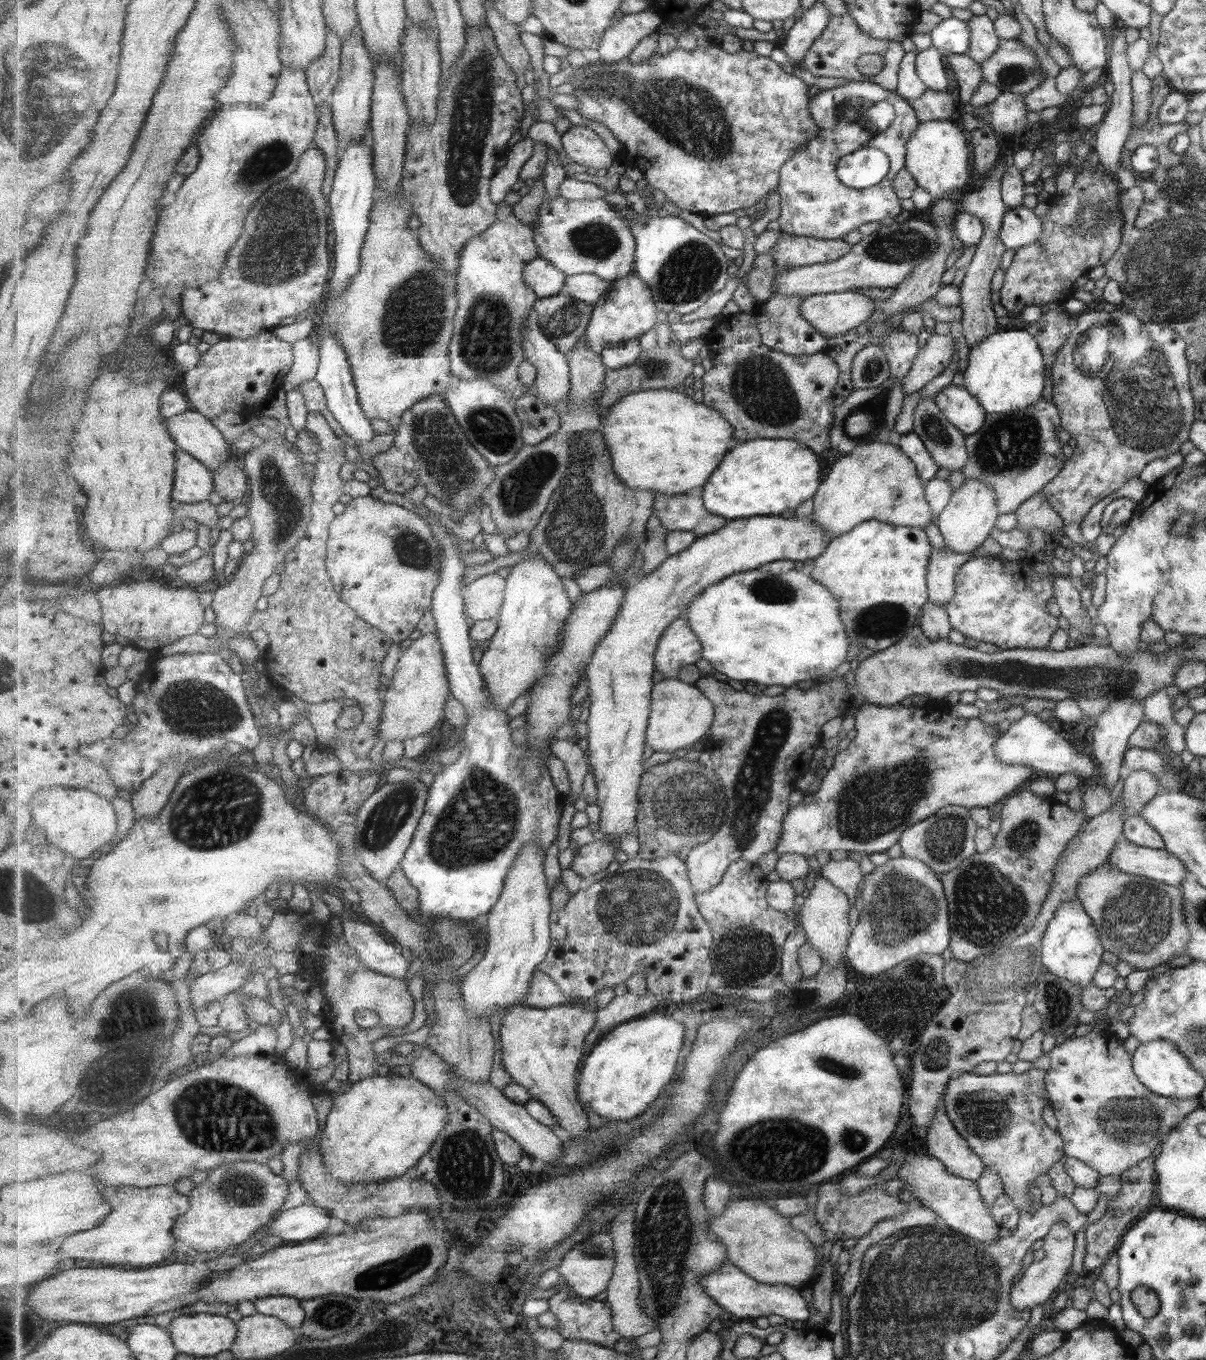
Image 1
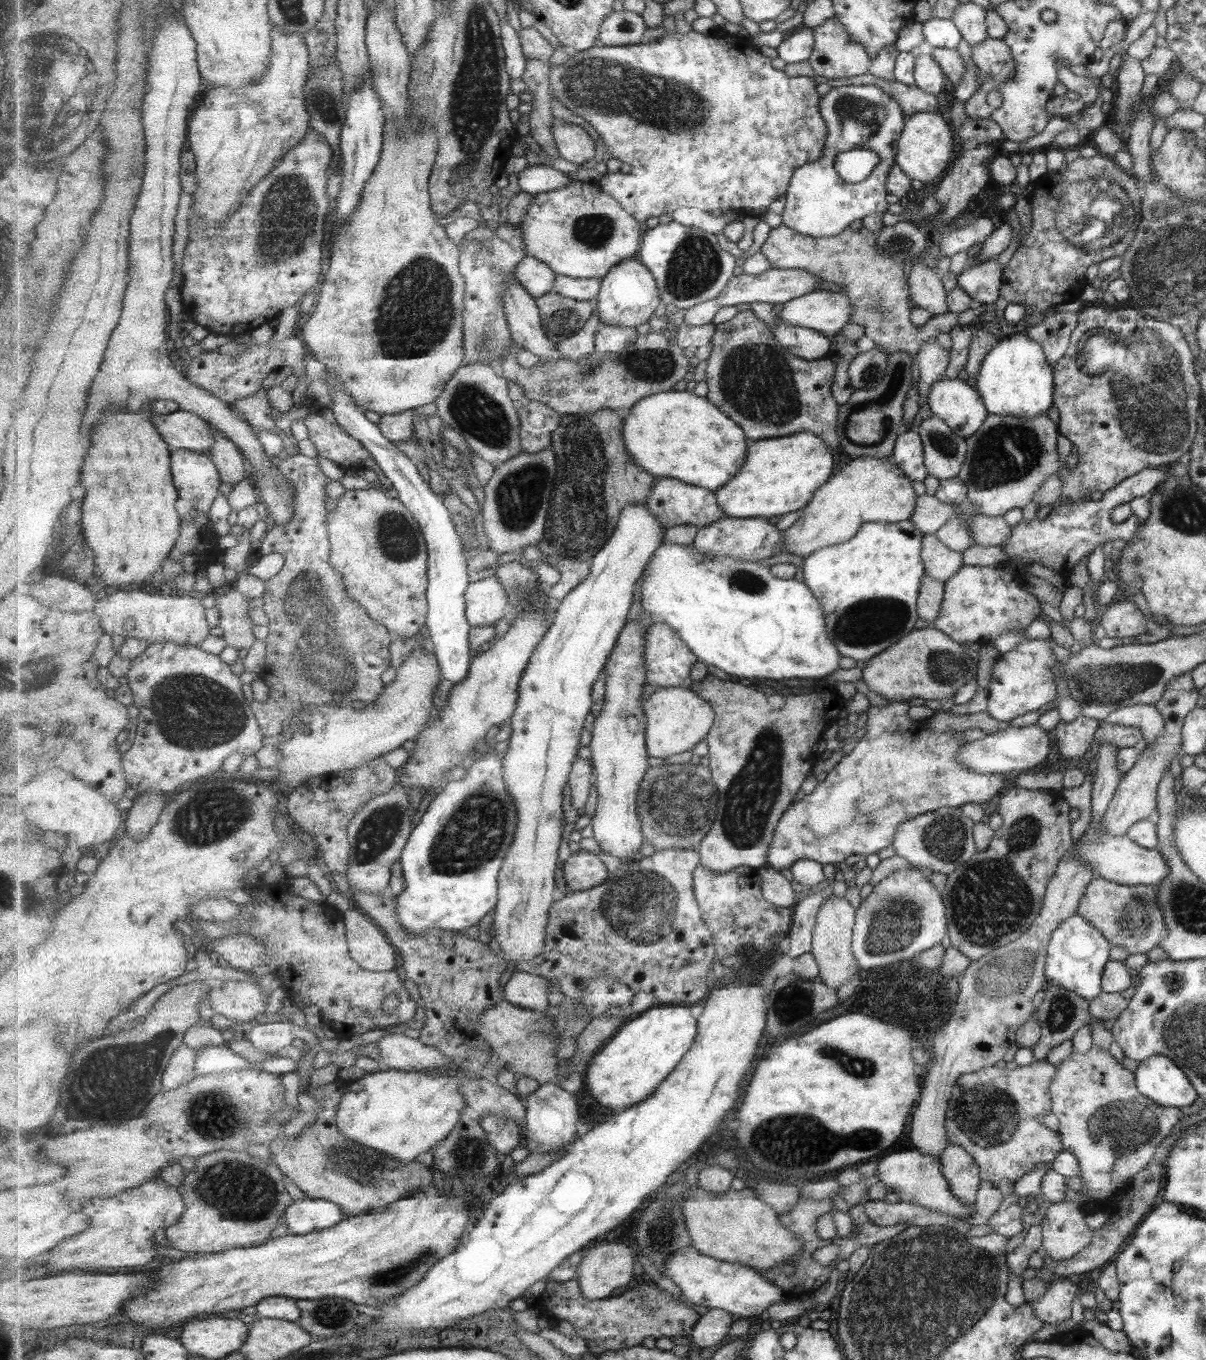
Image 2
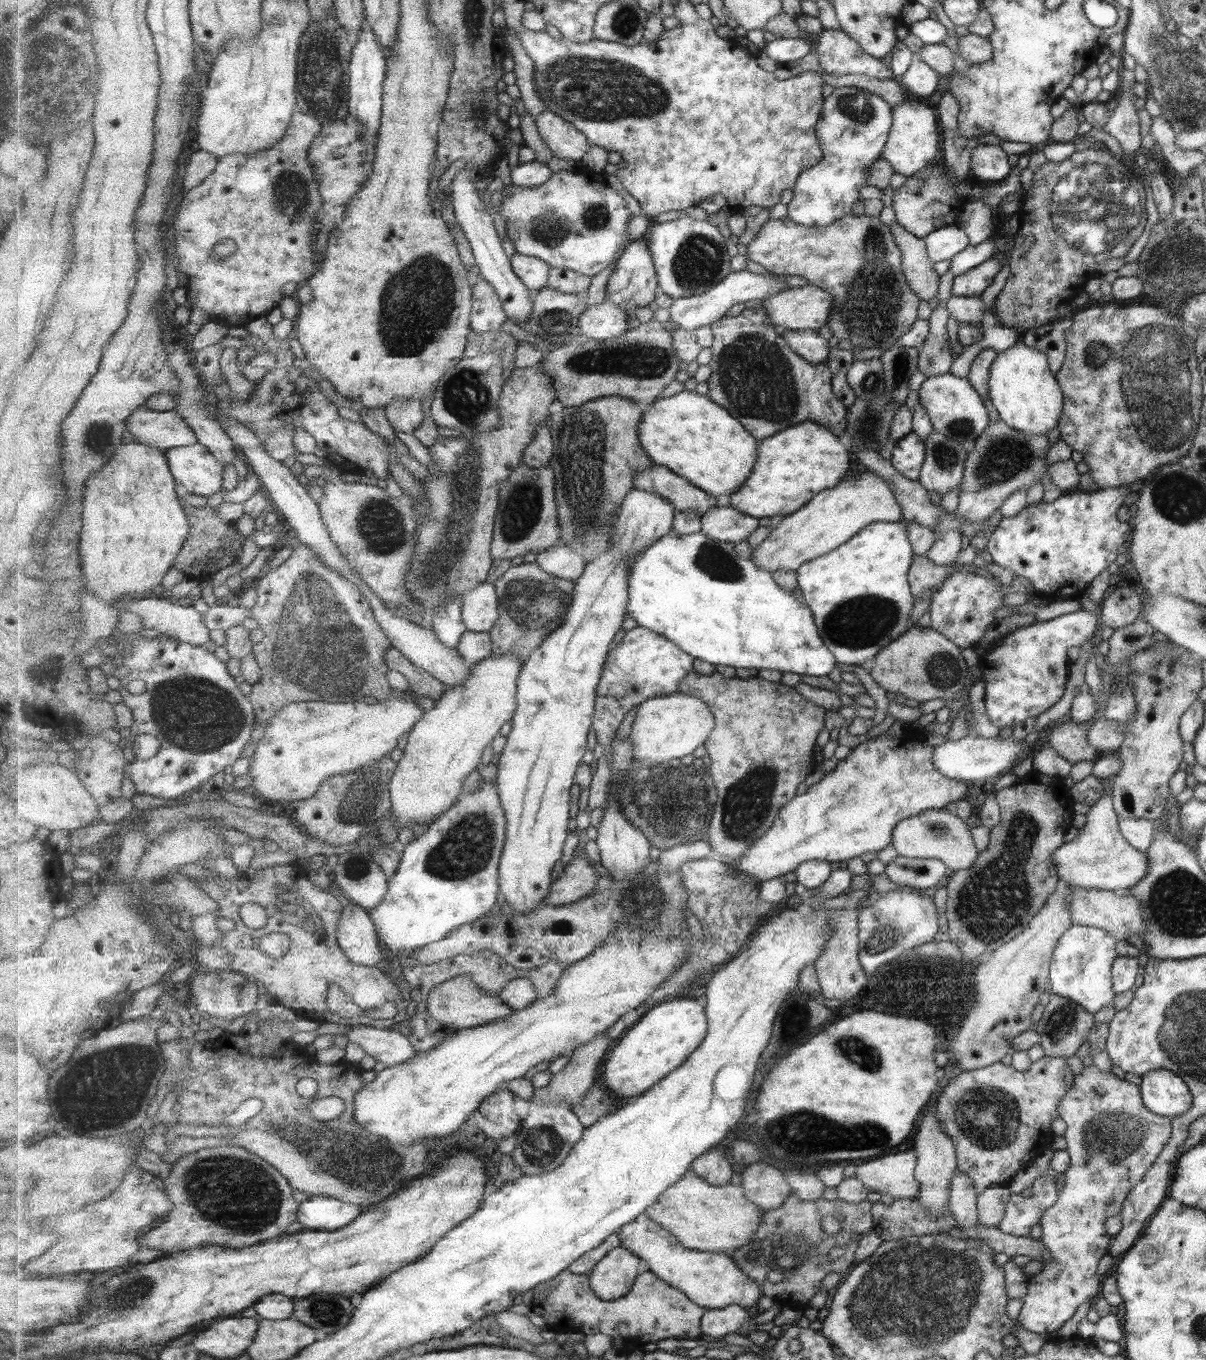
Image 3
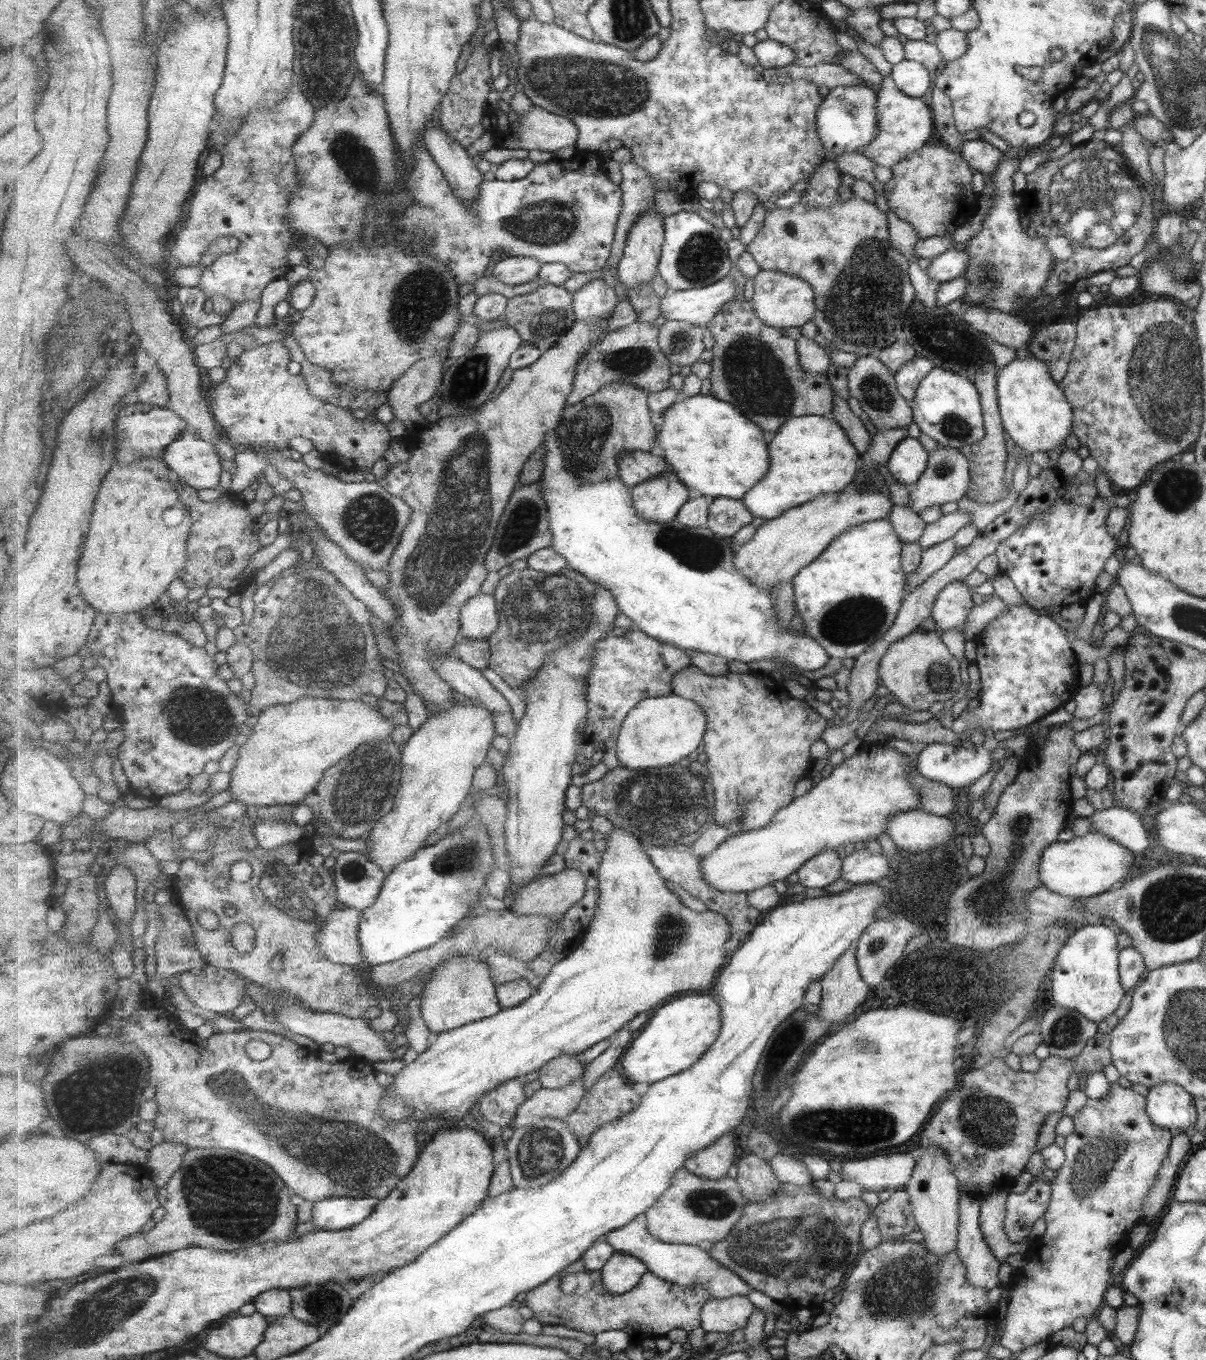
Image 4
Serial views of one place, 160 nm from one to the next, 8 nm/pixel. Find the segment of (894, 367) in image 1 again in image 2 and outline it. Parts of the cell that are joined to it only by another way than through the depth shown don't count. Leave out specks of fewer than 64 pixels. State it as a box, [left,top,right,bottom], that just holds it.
[760,224,958,356]

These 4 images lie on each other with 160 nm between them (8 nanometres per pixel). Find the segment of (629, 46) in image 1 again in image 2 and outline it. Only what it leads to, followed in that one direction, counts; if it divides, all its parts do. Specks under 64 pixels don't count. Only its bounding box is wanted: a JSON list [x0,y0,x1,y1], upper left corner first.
[597,10,648,46]

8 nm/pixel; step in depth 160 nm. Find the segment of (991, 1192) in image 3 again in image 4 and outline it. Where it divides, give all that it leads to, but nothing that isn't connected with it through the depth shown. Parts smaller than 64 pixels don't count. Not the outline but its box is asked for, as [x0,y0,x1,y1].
[979,1189,1022,1261]

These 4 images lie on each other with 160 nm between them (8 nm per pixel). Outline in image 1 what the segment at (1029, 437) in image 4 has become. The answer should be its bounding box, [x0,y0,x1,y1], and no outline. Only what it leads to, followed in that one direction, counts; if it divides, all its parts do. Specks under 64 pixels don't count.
[962,328,1046,414]

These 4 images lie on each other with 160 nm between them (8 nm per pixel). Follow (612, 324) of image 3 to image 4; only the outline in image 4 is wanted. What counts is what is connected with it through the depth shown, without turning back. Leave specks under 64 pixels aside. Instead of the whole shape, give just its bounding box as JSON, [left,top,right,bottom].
[574,279,619,325]

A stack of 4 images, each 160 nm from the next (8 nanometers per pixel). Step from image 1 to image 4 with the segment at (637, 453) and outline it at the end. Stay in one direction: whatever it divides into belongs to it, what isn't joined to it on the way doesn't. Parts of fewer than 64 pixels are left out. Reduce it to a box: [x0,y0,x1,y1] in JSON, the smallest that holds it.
[657,394,771,500]

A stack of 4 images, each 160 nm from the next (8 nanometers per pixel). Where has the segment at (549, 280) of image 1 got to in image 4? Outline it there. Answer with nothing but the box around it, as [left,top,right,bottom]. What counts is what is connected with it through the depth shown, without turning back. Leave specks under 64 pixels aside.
[491,257,543,286]

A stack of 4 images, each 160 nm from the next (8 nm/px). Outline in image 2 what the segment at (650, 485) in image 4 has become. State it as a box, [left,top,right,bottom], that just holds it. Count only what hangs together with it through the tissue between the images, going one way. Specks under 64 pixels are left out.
[493,503,667,965]

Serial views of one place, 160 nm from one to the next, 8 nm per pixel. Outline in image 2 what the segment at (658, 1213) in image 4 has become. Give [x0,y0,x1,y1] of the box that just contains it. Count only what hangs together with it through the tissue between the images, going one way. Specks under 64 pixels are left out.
[680,1188,803,1274]

